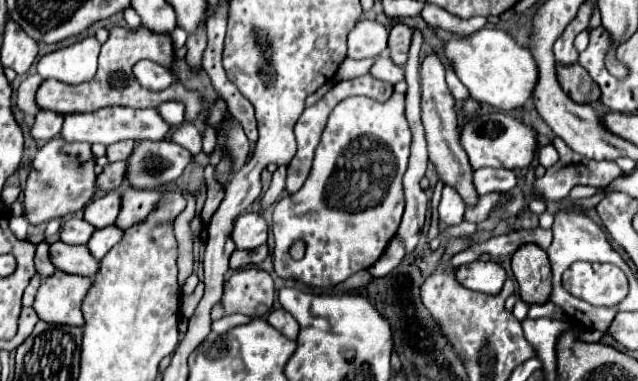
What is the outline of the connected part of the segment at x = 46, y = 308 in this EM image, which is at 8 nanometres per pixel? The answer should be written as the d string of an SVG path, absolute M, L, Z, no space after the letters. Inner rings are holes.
M55 271L47 279L43 279L33 309L45 323L57 325L83 325L81 299L87 295L91 287L89 277L69 275L63 271Z

